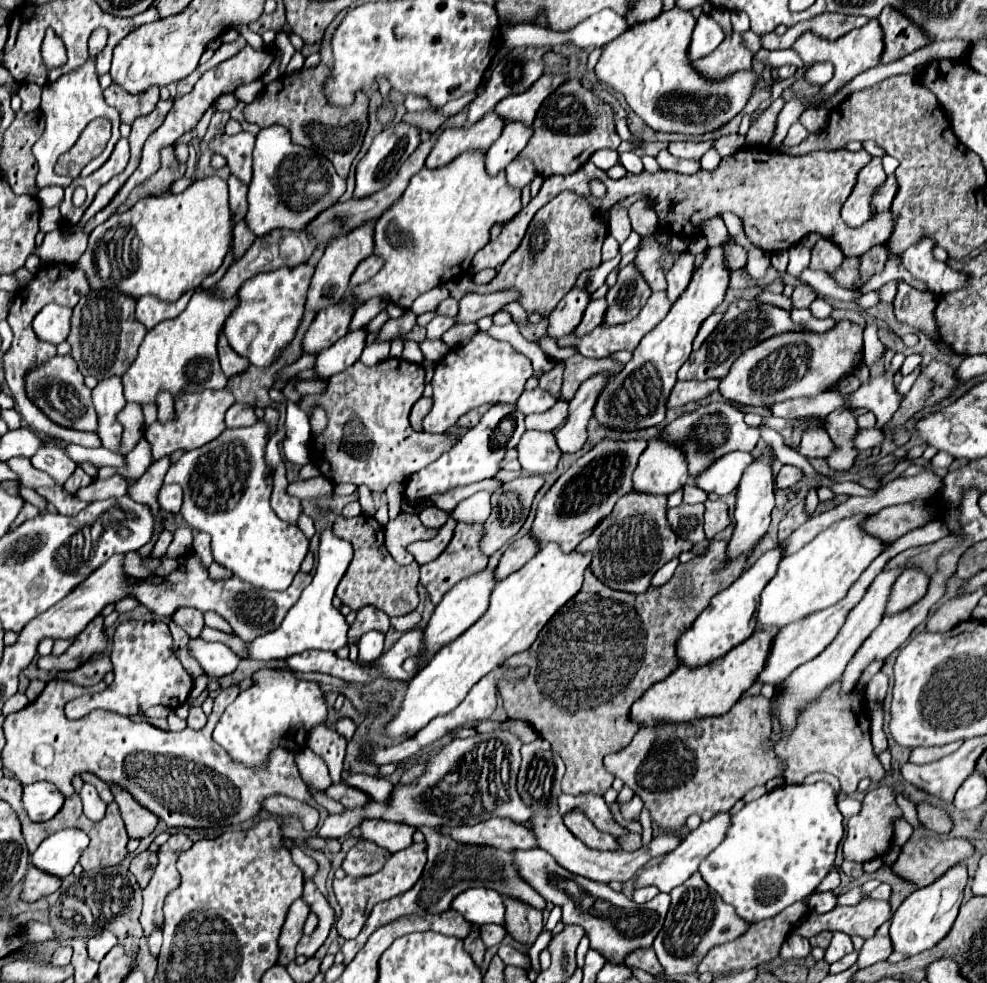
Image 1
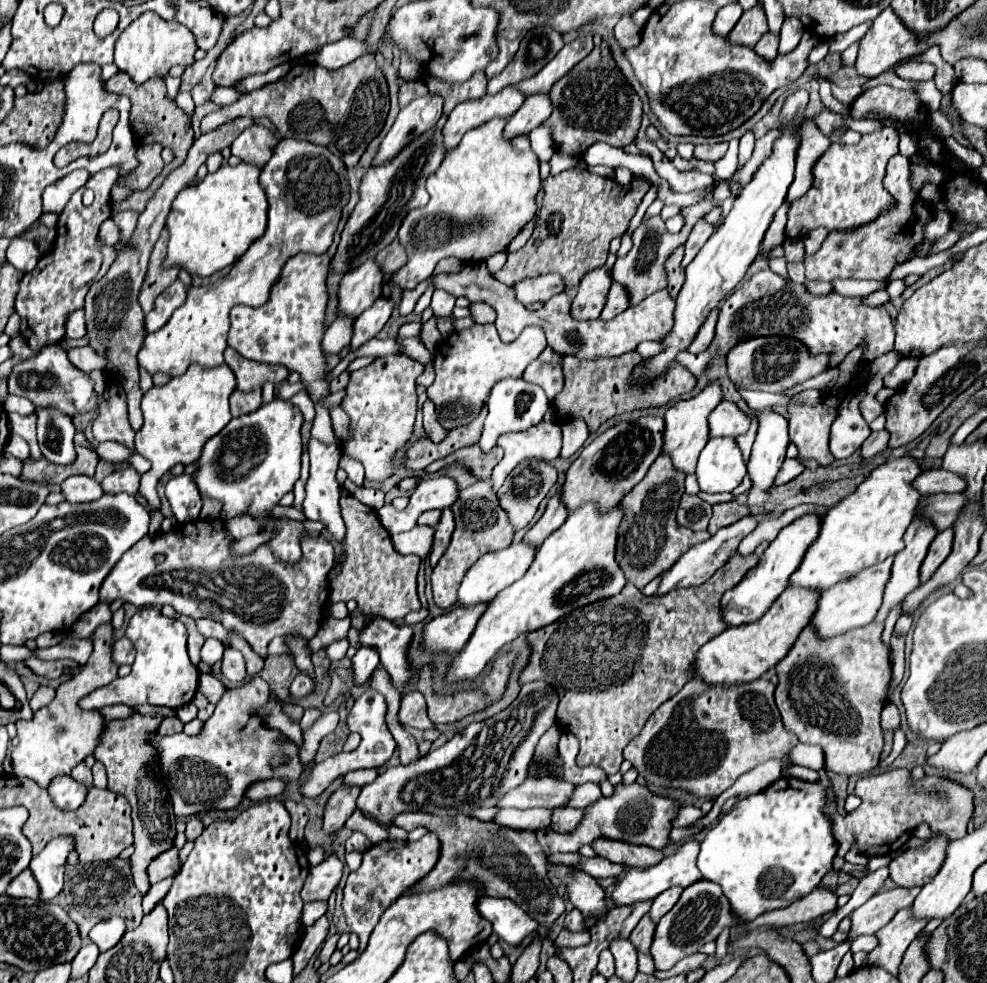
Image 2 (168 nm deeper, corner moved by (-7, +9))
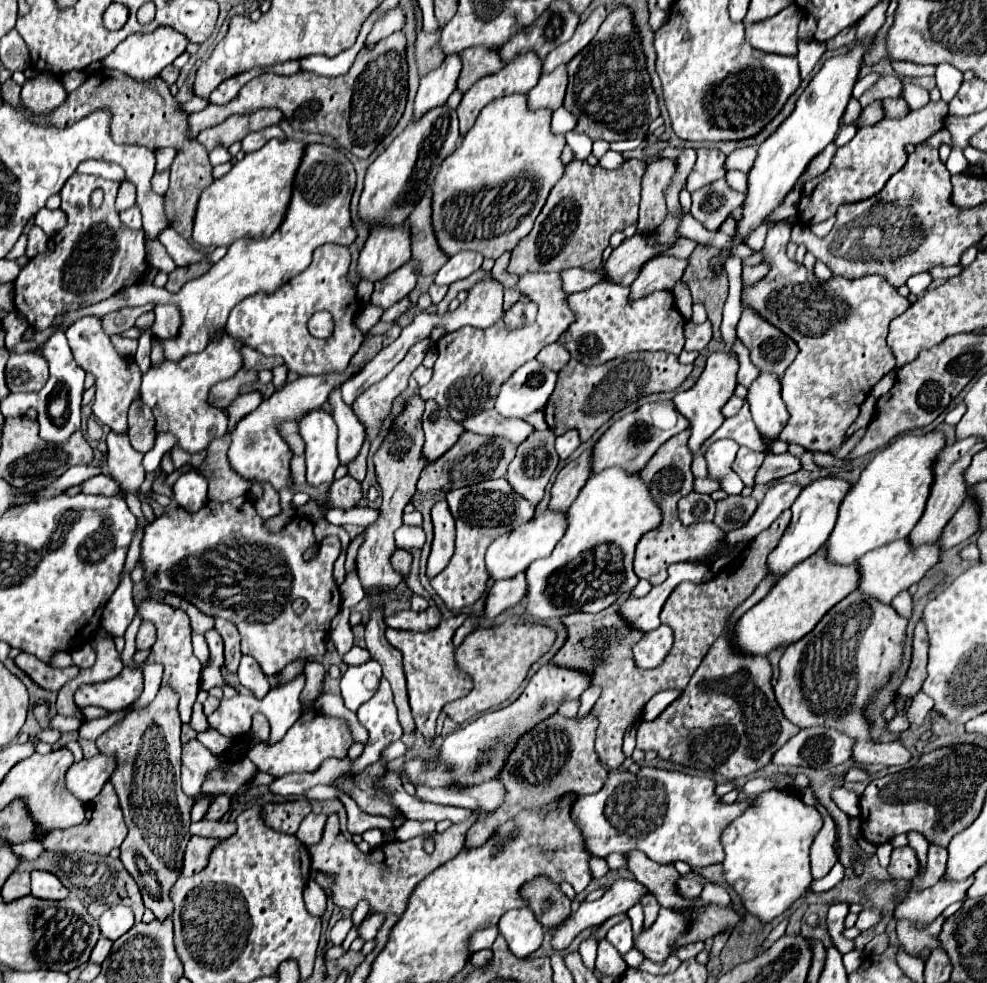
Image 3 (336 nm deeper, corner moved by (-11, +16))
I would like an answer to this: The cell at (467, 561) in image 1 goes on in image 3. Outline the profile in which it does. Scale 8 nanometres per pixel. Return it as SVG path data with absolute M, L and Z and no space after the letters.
M506 478L458 488L454 492L448 492L446 500L456 520L456 550L450 564L430 584L450 610L462 610L466 606L472 606L486 592L490 576L484 566L484 554L490 542L528 522L534 516L534 504L528 504L528 500L524 500L520 494L512 492L512 486Z

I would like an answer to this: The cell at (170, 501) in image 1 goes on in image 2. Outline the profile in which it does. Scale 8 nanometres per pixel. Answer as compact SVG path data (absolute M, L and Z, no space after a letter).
M182 473L172 477L166 485L166 497L178 523L192 523L192 519L198 519L202 499L190 475Z

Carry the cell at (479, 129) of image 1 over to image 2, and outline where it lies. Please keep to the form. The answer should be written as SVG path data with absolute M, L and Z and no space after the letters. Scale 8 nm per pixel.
M506 87L498 95L484 95L478 101L460 103L448 115L448 121L442 129L444 149L450 151L450 149L458 147L458 143L462 141L466 131L470 131L474 127L480 127L480 125L488 123L494 117L510 119L520 109L524 99L526 97L520 91L516 91L514 87Z

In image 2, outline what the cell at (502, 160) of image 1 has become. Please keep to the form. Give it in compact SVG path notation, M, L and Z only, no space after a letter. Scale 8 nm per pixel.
M532 95L526 97L522 107L508 119L504 127L504 137L514 139L520 135L528 135L532 129L542 125L552 113L552 105L548 95Z

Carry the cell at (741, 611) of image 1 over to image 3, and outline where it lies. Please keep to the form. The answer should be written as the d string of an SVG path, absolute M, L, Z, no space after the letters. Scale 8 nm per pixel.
M818 478L802 488L800 496L792 504L792 520L776 546L776 552L768 556L768 568L776 574L786 574L792 566L802 562L804 558L812 556L816 548L824 546L824 540L828 540L832 532L832 524L836 524L836 512L840 508L840 500L844 500L844 492L848 492L852 484L844 478Z

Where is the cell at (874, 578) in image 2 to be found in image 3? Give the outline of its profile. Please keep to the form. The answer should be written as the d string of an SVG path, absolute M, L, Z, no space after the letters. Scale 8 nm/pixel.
M907 538L894 540L894 544L886 544L874 549L858 560L858 570L860 570L860 586L858 588L880 602L890 604L898 592L902 592L902 590L910 588L914 582L922 580L922 576L940 562L940 554L942 552L940 552L938 542L914 549Z

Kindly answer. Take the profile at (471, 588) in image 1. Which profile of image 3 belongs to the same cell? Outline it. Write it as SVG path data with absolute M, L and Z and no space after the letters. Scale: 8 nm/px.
M546 508L542 514L534 516L530 522L522 524L520 528L496 538L490 546L488 546L488 552L486 552L486 566L488 566L488 572L490 572L490 578L494 580L500 580L500 578L512 578L516 576L518 572L526 570L534 560L538 558L546 558L554 544L560 542L560 538L564 536L568 528L568 518L566 518L566 512L560 512L560 510L550 510Z

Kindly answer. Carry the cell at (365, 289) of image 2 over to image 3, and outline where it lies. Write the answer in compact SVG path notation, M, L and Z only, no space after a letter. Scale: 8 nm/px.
M404 220L400 228L376 228L370 232L358 260L362 278L380 280L410 260L410 224Z

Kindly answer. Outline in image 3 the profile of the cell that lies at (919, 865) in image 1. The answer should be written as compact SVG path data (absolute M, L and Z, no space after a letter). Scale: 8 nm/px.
M910 846L906 848L894 848L892 858L888 864L890 878L916 878L918 876L918 858Z

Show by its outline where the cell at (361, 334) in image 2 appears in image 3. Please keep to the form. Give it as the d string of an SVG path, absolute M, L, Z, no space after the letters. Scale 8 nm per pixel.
M410 262L396 268L396 272L392 272L390 276L384 276L384 280L376 282L376 288L372 294L372 304L382 306L384 310L390 308L392 304L396 304L398 300L402 300L404 296L408 296L414 290L416 278L418 278L418 274Z

